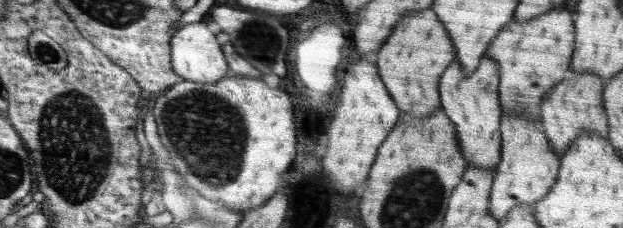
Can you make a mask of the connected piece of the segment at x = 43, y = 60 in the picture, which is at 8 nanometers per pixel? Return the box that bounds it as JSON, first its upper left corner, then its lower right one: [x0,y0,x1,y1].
[28,31,67,70]

